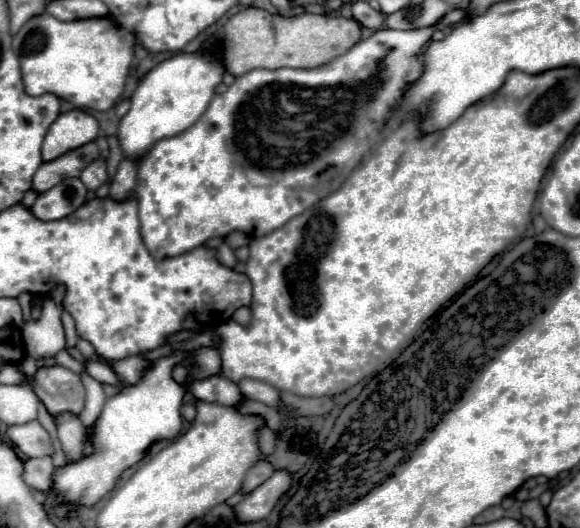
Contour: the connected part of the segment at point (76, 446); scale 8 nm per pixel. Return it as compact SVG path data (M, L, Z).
M70 414L58 416L56 428L58 428L58 438L66 454L66 460L78 462L82 456L82 442L84 442L84 430L82 430L80 418L70 416Z

